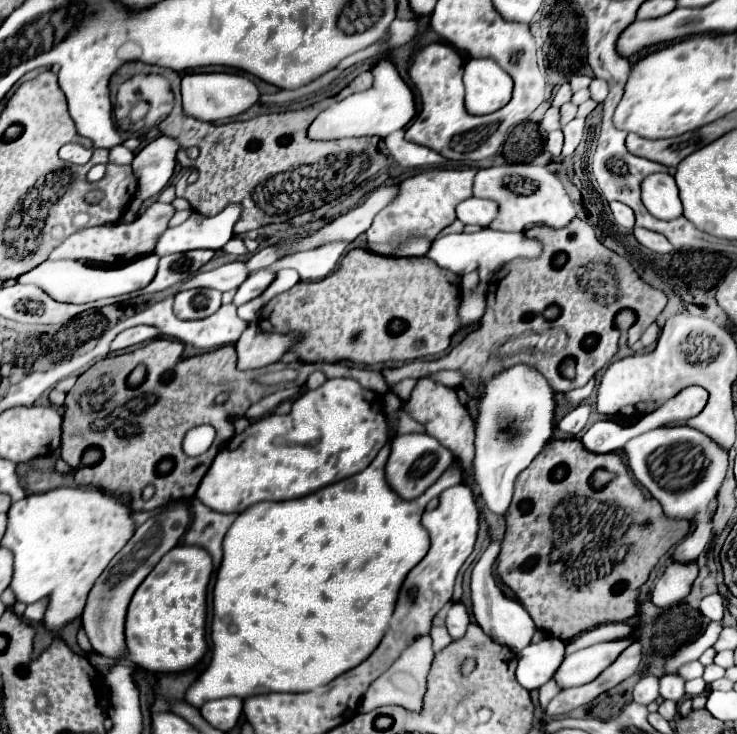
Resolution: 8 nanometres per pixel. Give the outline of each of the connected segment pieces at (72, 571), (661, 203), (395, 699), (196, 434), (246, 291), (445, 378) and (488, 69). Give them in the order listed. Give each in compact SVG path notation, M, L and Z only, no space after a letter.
M59 487L39 495L27 495L21 501L13 503L9 509L7 533L1 541L3 547L11 549L15 555L15 571L11 589L17 601L29 605L39 599L49 599L47 611L43 615L43 625L49 631L61 631L71 621L83 615L83 605L87 601L87 593L109 561L125 547L125 543L135 533L135 523L131 519L131 505L125 503L123 497L105 493L93 487Z
M653 173L647 175L641 183L643 205L657 219L677 219L683 215L679 191L673 175L669 173Z
M429 635L419 637L419 639L407 649L407 653L403 653L381 677L375 679L375 683L369 685L367 693L365 693L363 699L361 699L359 711L361 711L361 713L369 713L369 711L373 711L373 709L386 705L399 705L399 707L409 709L409 711L421 709L421 707L423 707L423 695L425 695L425 691L427 691L427 673L429 673L431 661L433 661L431 637L429 637Z
M201 425L191 429L183 439L183 451L190 457L196 457L205 453L215 439L215 429L211 425Z
M261 269L261 271L257 271L257 273L251 273L251 275L247 277L247 281L243 281L243 285L237 289L237 295L235 295L233 303L235 303L235 305L243 305L243 303L259 297L259 295L273 283L275 275L277 275L277 273L271 271L271 269Z
M439 371L435 375L431 375L431 379L447 385L447 387L461 387L463 381L465 381L465 375L463 373L457 373L457 371Z
M471 59L465 65L465 107L471 115L487 115L511 99L513 79L493 59Z

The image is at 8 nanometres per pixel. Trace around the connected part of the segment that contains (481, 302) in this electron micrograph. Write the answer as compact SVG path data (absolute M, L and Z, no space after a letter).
M479 283L475 295L463 299L461 309L459 309L461 325L463 323L477 323L483 317L483 313L485 313L485 293L487 293L487 283Z

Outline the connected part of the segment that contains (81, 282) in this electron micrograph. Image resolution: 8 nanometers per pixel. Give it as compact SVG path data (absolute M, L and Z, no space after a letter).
M155 253L143 255L131 263L125 263L121 267L103 269L103 267L89 267L79 261L43 261L35 269L31 269L27 275L23 275L25 283L39 285L45 293L51 295L51 299L61 303L89 303L105 297L117 297L125 293L133 293L149 285L155 277L159 257Z

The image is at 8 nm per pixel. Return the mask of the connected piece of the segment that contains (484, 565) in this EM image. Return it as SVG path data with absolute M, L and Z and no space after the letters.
M493 539L487 549L483 551L481 559L475 563L475 569L473 569L473 575L471 575L471 599L473 599L473 615L479 623L479 627L497 643L501 645L507 645L511 651L521 651L523 647L527 647L531 643L531 637L533 633L537 631L535 629L535 623L531 621L529 613L523 609L521 603L517 601L511 601L503 595L503 591L495 585L495 579L493 579L493 573L491 573L491 567L497 559L501 551L501 539Z

